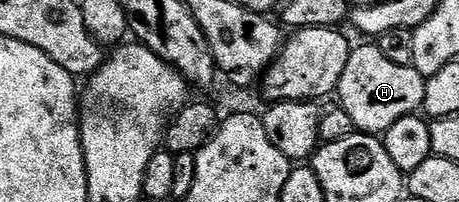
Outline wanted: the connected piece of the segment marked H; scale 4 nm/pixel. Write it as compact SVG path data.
M363 43L367 44L352 47L349 60L345 62L337 87L337 102L360 133L382 134L401 117L420 111L427 81L416 68L406 63L389 62L374 43Z

